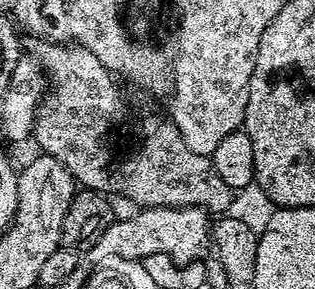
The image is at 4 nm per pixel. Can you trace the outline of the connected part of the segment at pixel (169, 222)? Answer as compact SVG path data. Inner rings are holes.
M143 208L138 211L135 217L130 217L127 221L122 219L115 220L113 225L109 225L102 232L100 241L103 248L103 254L117 255L121 254L126 260L139 261L148 259L154 249L170 249L172 253L178 253L180 261L186 261L188 257L194 257L196 249L198 249L198 237L200 233L194 231L194 227L202 227L202 220L208 216L205 209L147 209ZM152 227L160 227L160 229L152 229ZM162 235L166 237L164 247L162 247ZM148 237L158 237L160 241L152 241Z

